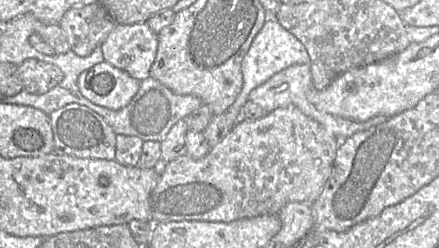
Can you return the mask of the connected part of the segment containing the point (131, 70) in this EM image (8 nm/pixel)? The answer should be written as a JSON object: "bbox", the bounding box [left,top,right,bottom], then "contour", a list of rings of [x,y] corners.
{"bbox":[100,22,158,81],"contour":[[[146,22],[116,25],[100,48],[104,61],[142,81],[150,76],[158,35]]]}

